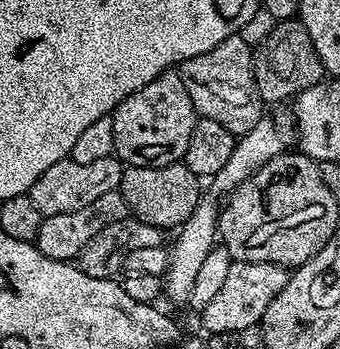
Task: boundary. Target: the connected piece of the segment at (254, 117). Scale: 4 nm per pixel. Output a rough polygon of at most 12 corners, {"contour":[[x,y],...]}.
{"contour":[[239,34],[177,71],[196,113],[235,137],[264,119]]}

